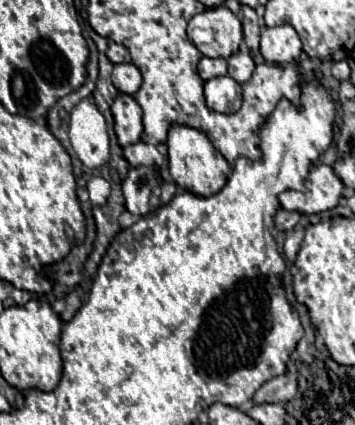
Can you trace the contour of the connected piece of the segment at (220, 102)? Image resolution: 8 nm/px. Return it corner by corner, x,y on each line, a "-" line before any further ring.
213,77
205,83
205,99
213,111
233,113
241,107
241,85
231,77

